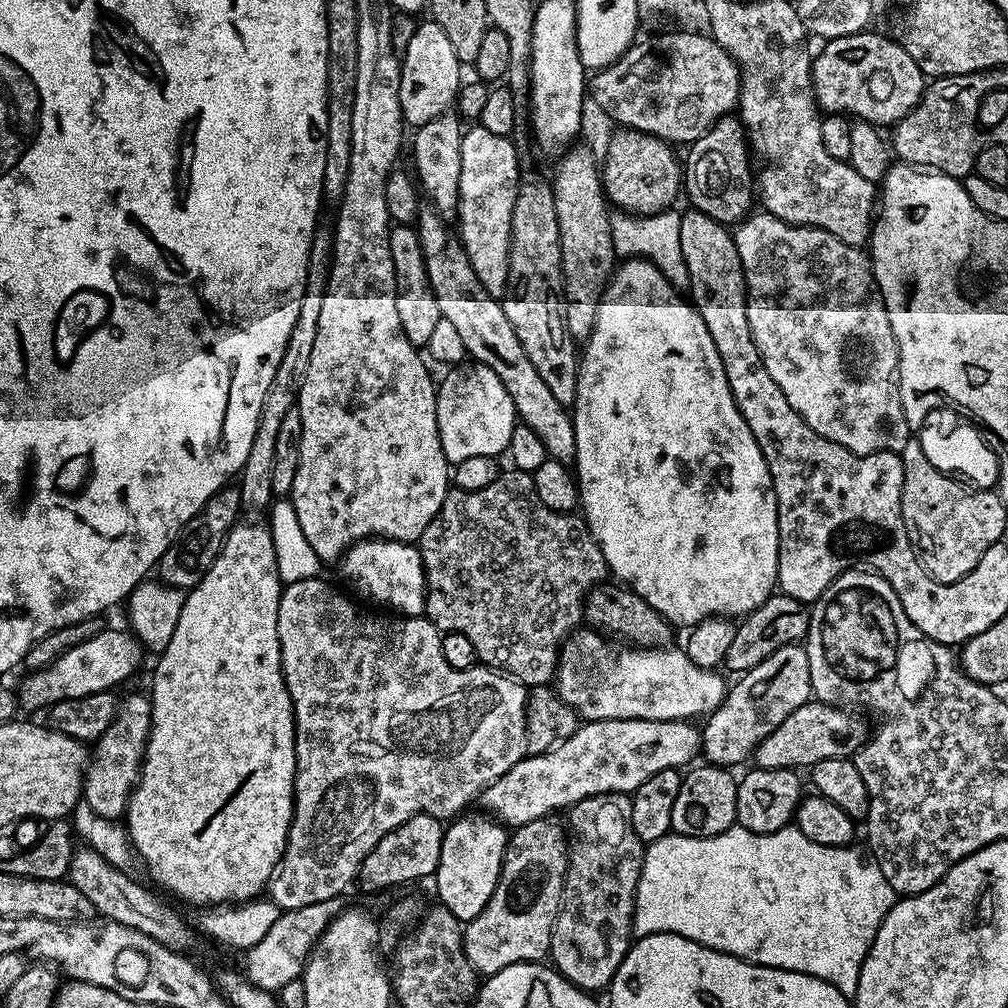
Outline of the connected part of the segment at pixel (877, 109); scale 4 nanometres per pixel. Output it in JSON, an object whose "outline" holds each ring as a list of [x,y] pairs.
{"outline":[[[872,31],[827,41],[812,62],[812,89],[817,105],[825,113],[851,114],[865,124],[895,126],[920,105],[926,77],[918,62],[906,54],[899,39],[891,40]]]}

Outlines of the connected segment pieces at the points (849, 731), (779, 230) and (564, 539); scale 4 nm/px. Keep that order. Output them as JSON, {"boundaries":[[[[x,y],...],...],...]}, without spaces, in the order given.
{"boundaries":[[[[817,699],[798,706],[798,710],[794,710],[794,714],[790,714],[790,718],[786,718],[786,722],[782,722],[782,726],[778,726],[778,730],[774,730],[770,734],[766,734],[766,738],[762,738],[762,742],[756,747],[754,753],[755,767],[795,769],[800,766],[796,764],[811,766],[822,762],[826,758],[855,757],[856,752],[863,746],[870,735],[870,728],[864,725],[864,720],[860,716],[863,715],[857,714],[847,707],[823,704],[822,701]]],[[[749,215],[735,225],[734,239],[738,258],[744,269],[748,329],[758,346],[766,370],[770,370],[770,378],[774,378],[774,382],[778,382],[778,390],[782,390],[782,394],[786,394],[786,402],[790,402],[792,409],[822,438],[826,438],[830,442],[838,442],[842,446],[846,446],[846,450],[859,456],[869,456],[875,452],[894,452],[897,454],[903,452],[906,442],[913,439],[914,432],[913,429],[909,428],[906,414],[902,410],[898,383],[900,351],[898,350],[898,342],[894,338],[894,330],[890,326],[890,318],[880,293],[880,287],[876,285],[876,275],[872,273],[871,259],[865,253],[863,256],[863,251],[834,238],[834,234],[821,228],[808,228],[804,224],[787,224],[786,221],[779,220],[777,216],[756,215]]],[[[504,470],[501,471],[497,480],[490,482],[490,486],[486,486],[482,490],[467,492],[456,488],[448,491],[438,514],[420,536],[418,547],[420,556],[424,560],[424,616],[426,619],[434,627],[439,628],[441,633],[466,634],[466,638],[470,638],[470,643],[474,646],[477,661],[481,665],[499,670],[519,680],[525,686],[548,684],[555,677],[558,645],[579,625],[576,623],[581,623],[584,620],[584,597],[587,596],[588,591],[598,584],[605,583],[606,577],[609,575],[606,558],[602,554],[598,542],[590,534],[587,524],[579,515],[550,510],[550,506],[546,506],[542,502],[542,498],[538,498],[538,494],[534,490],[531,472]]]]}

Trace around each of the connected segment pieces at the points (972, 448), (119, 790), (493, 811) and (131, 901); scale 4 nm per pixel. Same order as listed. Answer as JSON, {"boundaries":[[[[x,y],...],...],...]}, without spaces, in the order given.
{"boundaries":[[[[950,406],[932,407],[924,415],[924,425],[918,439],[932,465],[949,474],[964,474],[977,489],[992,490],[1000,479],[999,455],[980,436],[980,431],[971,423],[959,424],[961,415]]],[[[147,695],[123,697],[114,722],[110,722],[106,734],[102,734],[91,749],[90,763],[84,769],[82,800],[94,806],[94,810],[98,810],[98,814],[107,820],[119,821],[127,813],[128,800],[132,797],[132,790],[140,778],[140,768],[144,765],[144,752],[148,749],[151,729],[151,699]]],[[[638,718],[581,723],[573,736],[542,754],[525,756],[484,789],[483,811],[501,824],[518,829],[526,822],[559,813],[559,808],[567,810],[587,796],[607,792],[631,794],[658,770],[683,769],[692,762],[687,760],[698,756],[701,729],[694,725],[686,720]]],[[[80,847],[72,853],[67,879],[88,897],[103,919],[142,930],[144,934],[154,938],[162,946],[173,948],[175,952],[187,953],[192,950],[188,948],[196,944],[195,927],[192,929],[166,901],[159,900],[150,889],[143,888],[136,880],[131,880],[125,869],[116,868],[110,862],[106,862],[106,858],[102,858],[102,854],[98,854],[92,848]]]]}

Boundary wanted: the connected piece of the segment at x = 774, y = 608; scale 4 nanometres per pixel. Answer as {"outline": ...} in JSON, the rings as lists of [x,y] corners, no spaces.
{"outline":[[[773,594],[765,604],[758,606],[736,624],[736,633],[730,647],[726,649],[723,667],[736,672],[735,674],[749,672],[758,666],[758,662],[770,658],[774,650],[803,641],[808,635],[811,617],[809,605],[783,594]]]}

